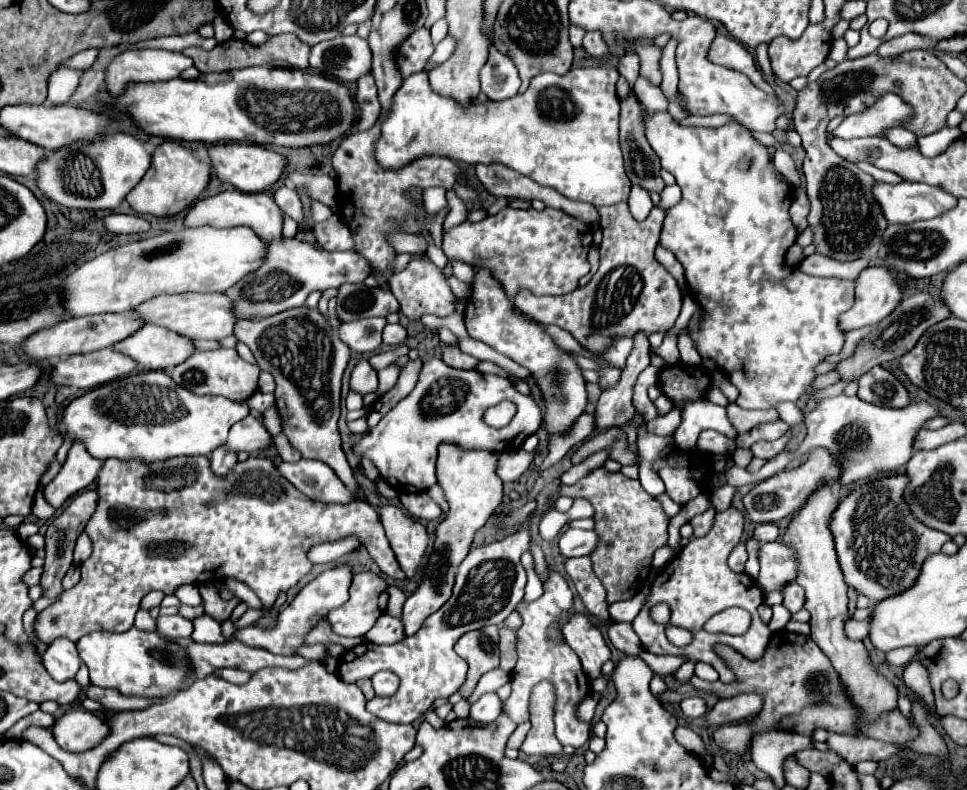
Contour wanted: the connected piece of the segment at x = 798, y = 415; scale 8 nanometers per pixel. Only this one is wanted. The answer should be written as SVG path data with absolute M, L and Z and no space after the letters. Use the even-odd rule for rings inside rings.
M781 402L776 406L780 419L785 421L790 427L803 424L803 414L801 410L791 402Z

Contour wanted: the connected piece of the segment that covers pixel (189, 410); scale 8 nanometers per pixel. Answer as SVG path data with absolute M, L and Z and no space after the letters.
M143 371L137 375L121 377L111 383L99 385L85 395L73 399L63 415L61 425L67 433L71 433L77 441L85 445L91 457L95 459L123 459L131 461L137 459L141 463L155 463L165 461L171 457L195 457L195 455L209 455L213 449L221 447L227 441L229 429L249 415L249 407L245 403L229 401L217 395L197 395L181 385L177 385L167 373L163 371Z

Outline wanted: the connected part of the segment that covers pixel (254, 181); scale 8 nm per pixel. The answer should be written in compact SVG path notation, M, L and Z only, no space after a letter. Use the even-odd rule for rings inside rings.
M223 143L209 147L209 157L213 171L219 179L231 183L235 189L245 193L259 193L275 185L287 169L287 159L275 151L269 151L261 145L247 145L247 143Z

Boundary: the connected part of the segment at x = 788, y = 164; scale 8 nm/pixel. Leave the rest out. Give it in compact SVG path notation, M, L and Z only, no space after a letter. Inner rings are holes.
M777 149L773 155L773 163L775 163L775 169L789 179L789 183L793 183L795 187L801 185L801 173L789 153L785 153L783 149Z

